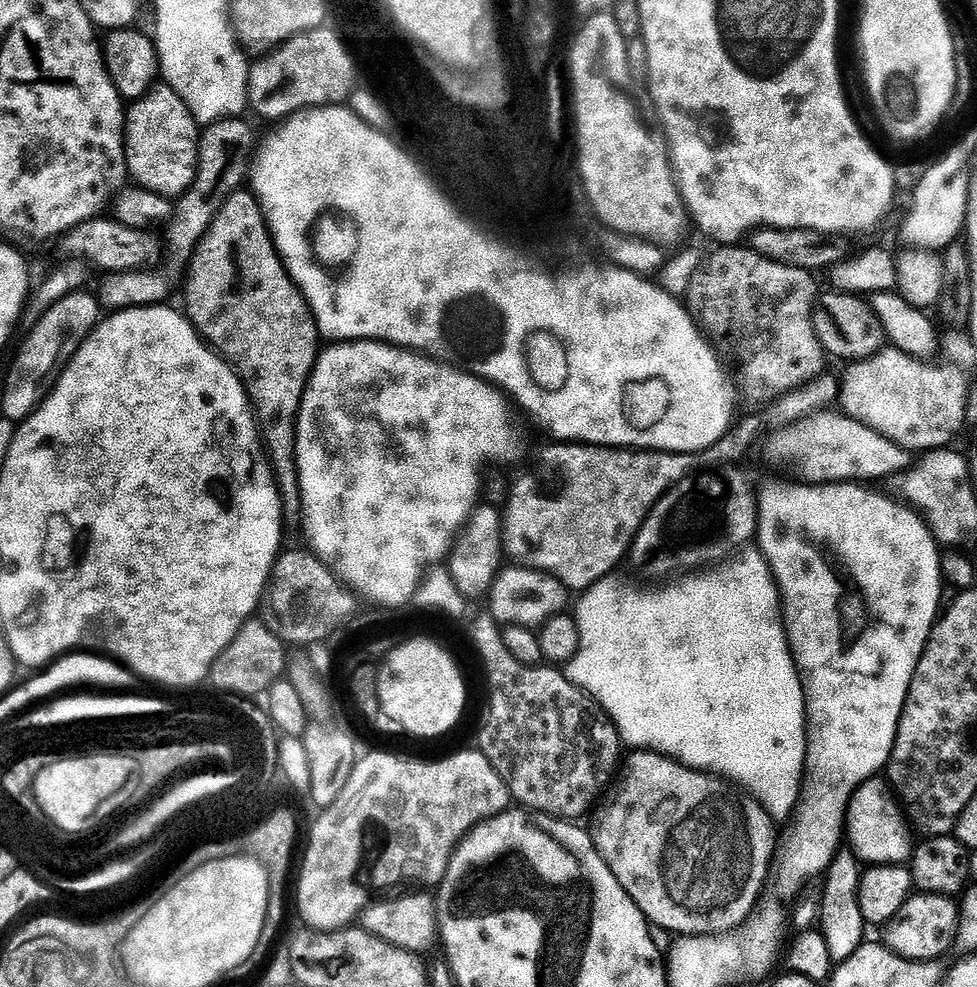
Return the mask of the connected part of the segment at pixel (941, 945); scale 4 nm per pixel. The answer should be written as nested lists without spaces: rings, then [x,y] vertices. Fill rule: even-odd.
[[[913,894],[904,903],[902,910],[884,929],[883,943],[888,951],[895,952],[903,960],[936,962],[957,943],[960,930],[960,911],[957,901],[951,896]]]

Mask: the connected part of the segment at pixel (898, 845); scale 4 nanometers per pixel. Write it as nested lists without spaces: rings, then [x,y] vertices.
[[[875,776],[868,779],[852,796],[846,821],[846,836],[851,851],[866,864],[905,863],[914,850],[910,828],[887,779]]]

